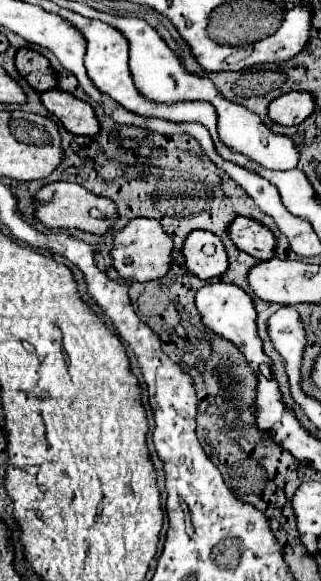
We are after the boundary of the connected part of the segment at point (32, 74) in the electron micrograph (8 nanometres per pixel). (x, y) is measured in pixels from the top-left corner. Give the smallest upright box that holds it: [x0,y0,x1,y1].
[17,48,59,92]

